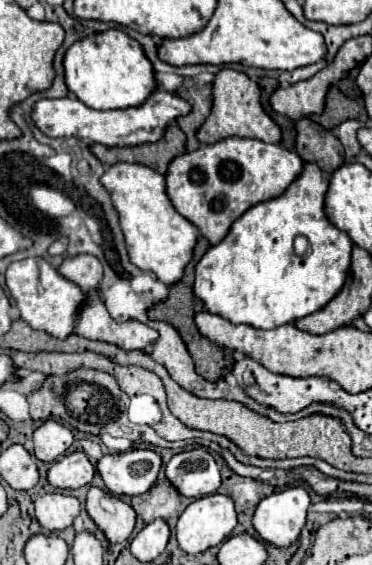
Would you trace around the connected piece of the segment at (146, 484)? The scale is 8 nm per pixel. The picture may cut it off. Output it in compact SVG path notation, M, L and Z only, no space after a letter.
M135 448L123 454L105 454L95 468L111 494L137 496L147 492L157 480L161 456L147 448Z

